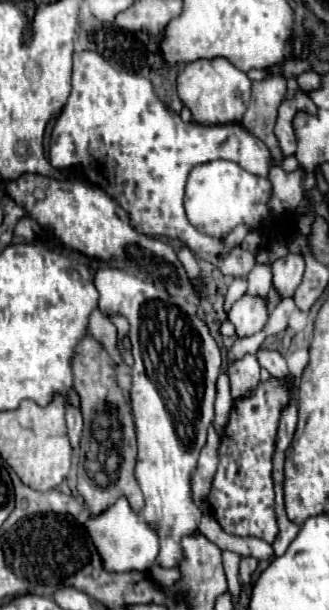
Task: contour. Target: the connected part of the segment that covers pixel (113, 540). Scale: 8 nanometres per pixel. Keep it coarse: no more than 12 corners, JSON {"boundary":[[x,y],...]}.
{"boundary":[[125,498],[85,524],[111,572],[151,570],[159,538]]}

